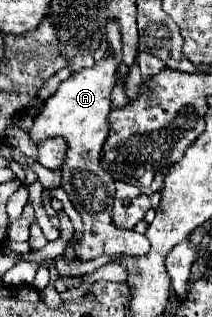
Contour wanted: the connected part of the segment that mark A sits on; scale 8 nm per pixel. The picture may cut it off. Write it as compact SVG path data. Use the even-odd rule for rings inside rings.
M114 19L106 23L106 37L112 47L112 55L100 59L94 63L90 69L82 69L72 73L66 81L60 83L58 91L44 101L42 111L34 119L34 127L30 129L30 137L34 143L60 135L68 141L68 151L66 151L66 161L64 161L64 171L62 171L62 189L68 193L74 209L80 213L82 223L84 223L84 233L74 245L74 253L82 261L96 259L100 255L116 257L122 253L128 255L146 255L150 249L150 241L136 233L134 229L120 229L114 227L112 221L112 199L114 199L114 179L100 169L100 151L106 141L106 135L110 133L108 125L108 115L112 111L112 89L118 81L116 71L122 61L122 49L120 49L120 31L116 31Z

